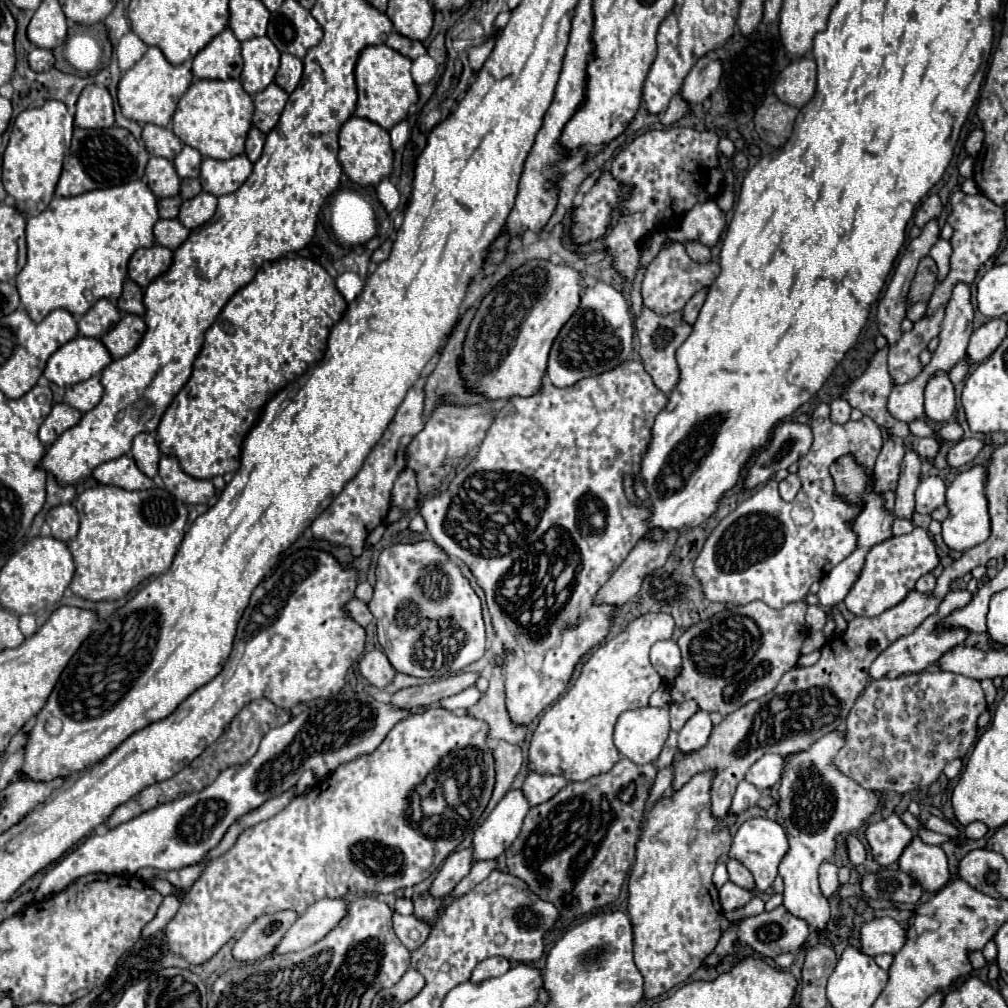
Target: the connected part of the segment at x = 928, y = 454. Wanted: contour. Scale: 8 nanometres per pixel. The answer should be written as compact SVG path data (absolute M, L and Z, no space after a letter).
M925 437L925 439L919 439L915 443L915 449L923 459L933 459L937 455L937 451L939 451L939 443L933 437Z

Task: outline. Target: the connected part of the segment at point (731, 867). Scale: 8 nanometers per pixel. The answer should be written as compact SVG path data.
M729 859L727 861L727 871L729 871L729 879L739 885L739 887L745 887L745 889L753 889L753 875L749 873L749 869L739 863L737 859Z

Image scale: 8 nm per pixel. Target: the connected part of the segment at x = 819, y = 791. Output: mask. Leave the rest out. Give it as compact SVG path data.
M833 731L823 735L807 751L793 755L785 763L779 787L777 823L787 831L791 847L779 865L779 875L785 881L783 905L791 915L805 919L815 933L825 933L829 923L829 901L821 895L817 869L835 853L835 837L861 827L879 805L879 797L873 791L863 789L831 767L831 757L837 755L843 741L843 733Z

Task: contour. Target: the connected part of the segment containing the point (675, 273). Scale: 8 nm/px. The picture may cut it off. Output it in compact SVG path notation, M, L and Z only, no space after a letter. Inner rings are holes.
M667 241L659 255L647 265L645 277L641 283L641 295L643 295L643 305L655 311L657 315L669 315L671 311L681 311L685 303L701 289L709 287L715 277L719 275L719 265L717 263L695 263L687 253L683 243Z

